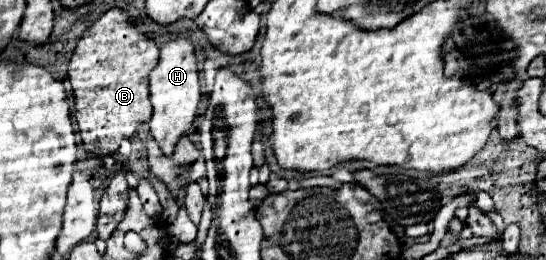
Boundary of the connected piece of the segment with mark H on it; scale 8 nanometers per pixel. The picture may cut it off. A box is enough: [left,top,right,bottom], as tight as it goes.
[148,36,202,154]

